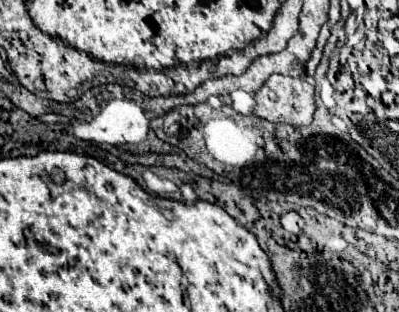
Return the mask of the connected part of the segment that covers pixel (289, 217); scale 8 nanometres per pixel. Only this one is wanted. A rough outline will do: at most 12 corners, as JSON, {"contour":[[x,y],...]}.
{"contour":[[296,211],[280,215],[280,225],[288,233],[298,235],[304,219]]}

